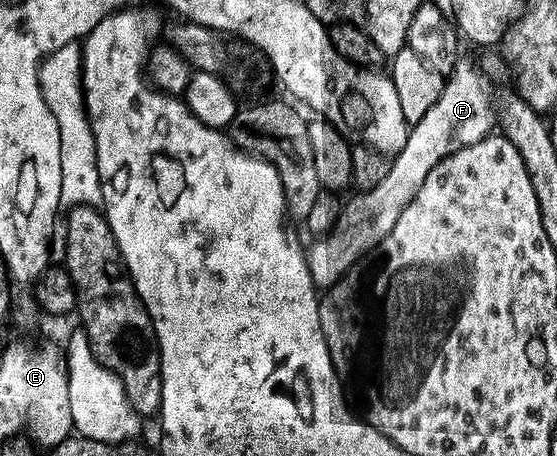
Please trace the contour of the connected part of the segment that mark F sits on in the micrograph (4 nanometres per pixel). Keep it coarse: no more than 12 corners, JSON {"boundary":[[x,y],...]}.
{"boundary":[[467,57],[373,189],[306,248],[330,289],[382,244],[445,157],[497,127],[491,83]]}

